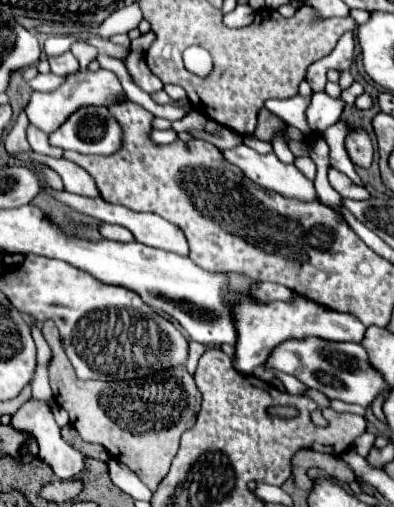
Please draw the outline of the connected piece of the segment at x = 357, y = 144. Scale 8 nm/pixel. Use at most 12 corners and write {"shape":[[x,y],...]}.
{"shape":[[354,129],[344,141],[356,167],[372,165],[374,149],[366,129]]}

